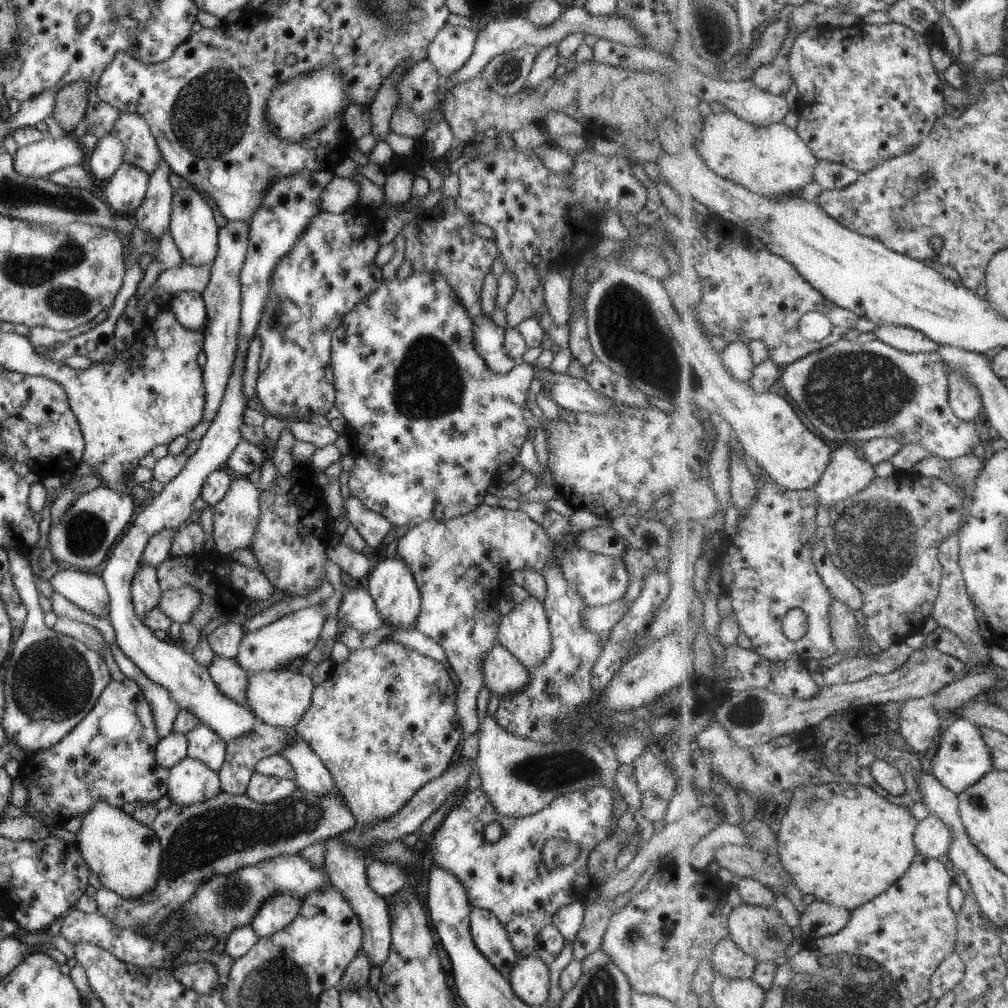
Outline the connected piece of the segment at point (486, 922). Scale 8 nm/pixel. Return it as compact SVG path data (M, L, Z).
M471 907L468 920L475 948L497 972L507 978L517 959L504 927L491 912L476 907Z

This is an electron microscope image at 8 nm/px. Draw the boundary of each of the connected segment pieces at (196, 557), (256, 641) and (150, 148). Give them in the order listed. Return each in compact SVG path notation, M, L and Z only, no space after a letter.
M211 550L209 554L198 553L185 557L169 555L168 558L165 558L163 562L155 567L157 584L162 592L180 588L183 584L187 584L187 586L201 592L201 602L189 618L189 622L195 624L195 628L198 628L199 631L204 624L207 624L209 620L213 620L218 615L229 616L231 622L242 626L246 618L262 611L259 606L251 606L249 599L230 586L229 574L221 566L220 556L223 554Z
M320 602L285 614L278 620L273 620L271 624L257 628L253 632L246 631L245 636L239 642L239 650L237 650L237 654L232 660L235 660L248 674L261 670L279 671L281 666L287 666L291 660L303 658L307 655L307 652L313 648L326 618L326 608L323 602Z
M120 112L107 135L113 136L123 148L121 162L152 174L157 162L162 160L159 148L139 114Z

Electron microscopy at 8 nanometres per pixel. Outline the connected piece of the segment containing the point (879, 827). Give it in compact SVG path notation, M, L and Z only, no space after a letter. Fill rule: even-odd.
M831 783L817 786L805 786L805 788L807 788L804 793L805 796L797 796L797 792L795 792L795 800L791 803L791 806L786 809L786 814L782 818L777 833L778 854L781 856L781 860L783 860L783 866L787 868L791 880L803 894L813 895L816 897L816 901L835 904L835 906L841 906L841 908L847 908L847 910L854 912L857 908L860 908L865 904L872 902L875 898L885 894L892 885L895 885L903 878L903 876L905 876L905 874L907 874L907 872L909 872L914 859L918 857L919 854L915 843L915 832L918 829L920 822L914 818L908 807L894 804L891 800L883 798L883 796L879 792L873 790L873 788L861 784Z

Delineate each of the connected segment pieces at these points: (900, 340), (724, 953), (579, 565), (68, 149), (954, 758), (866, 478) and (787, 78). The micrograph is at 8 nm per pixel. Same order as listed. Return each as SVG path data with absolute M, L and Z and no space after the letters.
M879 324L873 332L877 341L907 353L937 353L940 346L923 332L907 326Z
M731 936L719 942L711 960L715 975L721 974L725 978L753 979L758 969L757 959L735 944Z
M572 544L569 550L563 554L561 572L563 572L563 578L569 580L569 584L577 590L577 594L581 596L583 604L587 607L602 606L621 598L631 581L622 559L591 554L575 544Z
M64 133L57 140L48 135L44 140L18 147L11 161L17 174L45 180L51 172L65 166L84 165L87 155L77 137L71 134L69 138Z
M956 718L950 727L944 727L939 739L936 755L928 768L932 774L951 792L959 795L982 780L995 769L995 762L989 744L983 738L983 729L973 722Z
M841 446L834 450L830 466L815 488L819 504L831 506L866 490L876 478L875 468L862 447Z
M781 60L755 70L751 80L757 88L771 92L775 96L784 96L795 83L793 76L791 76L790 67Z

